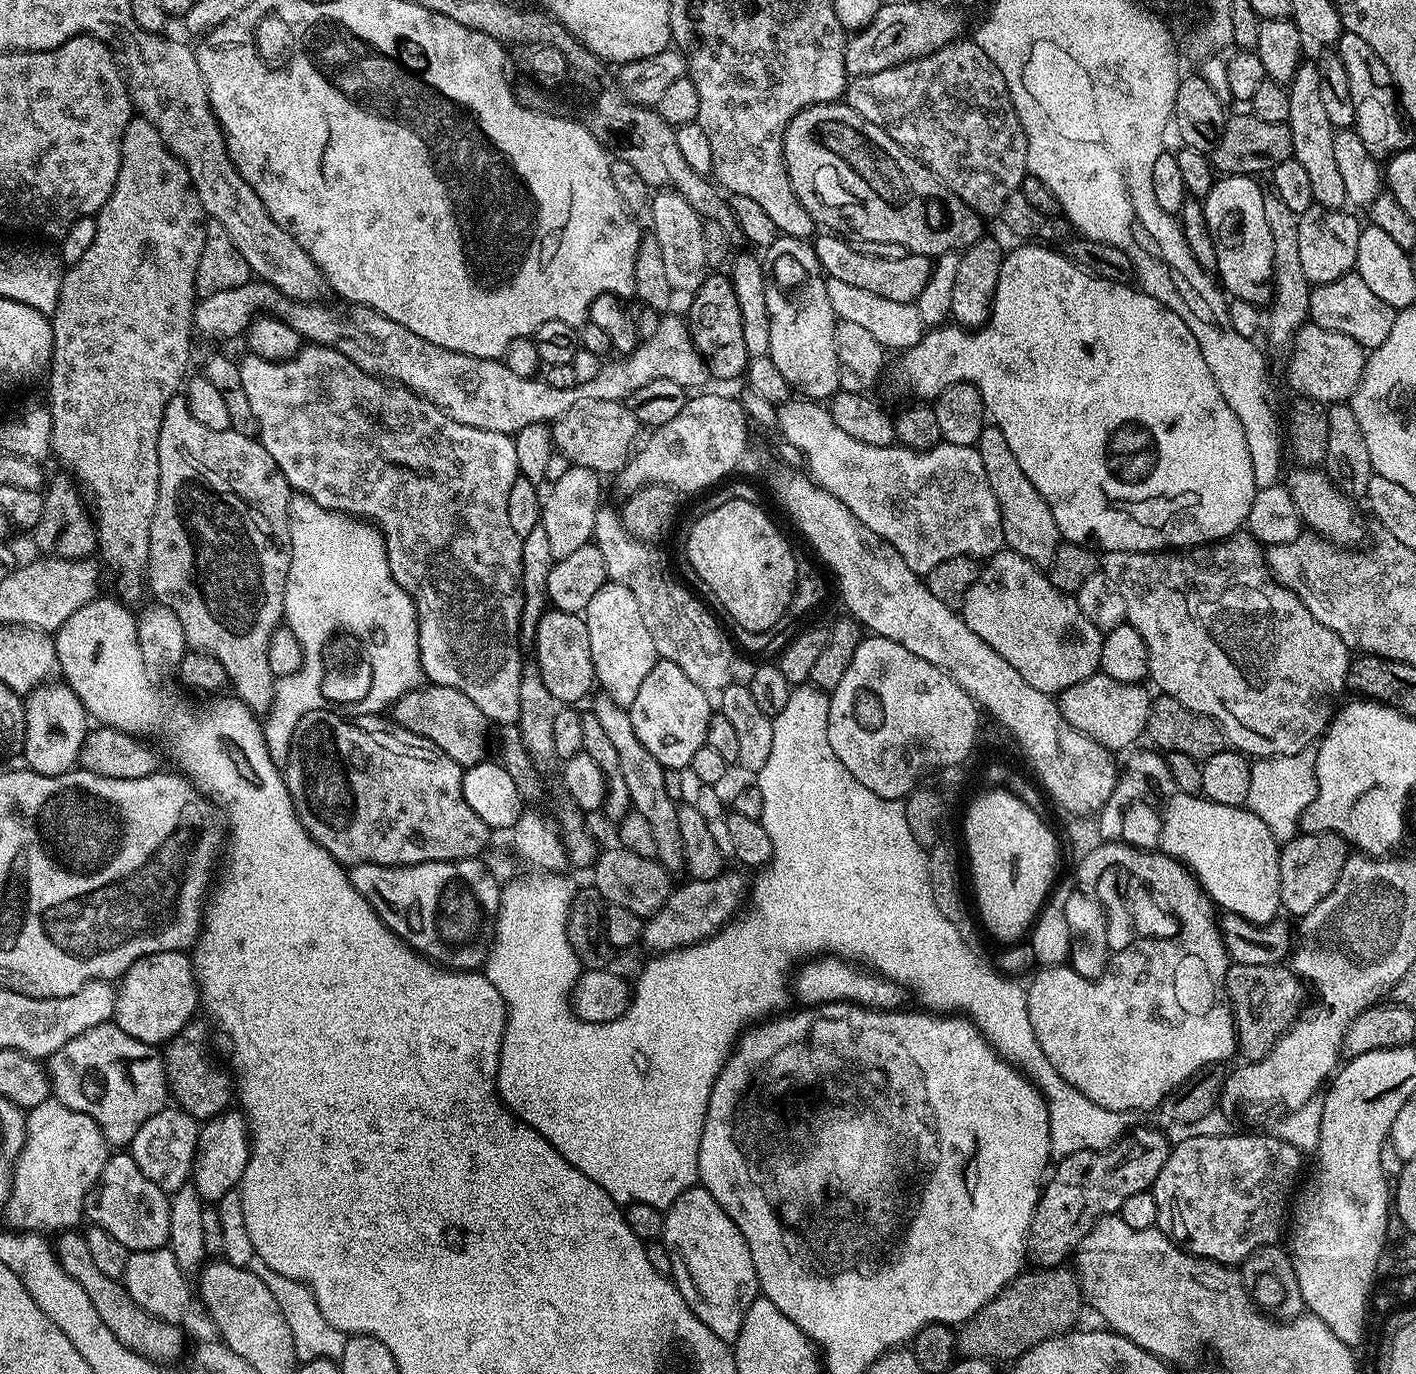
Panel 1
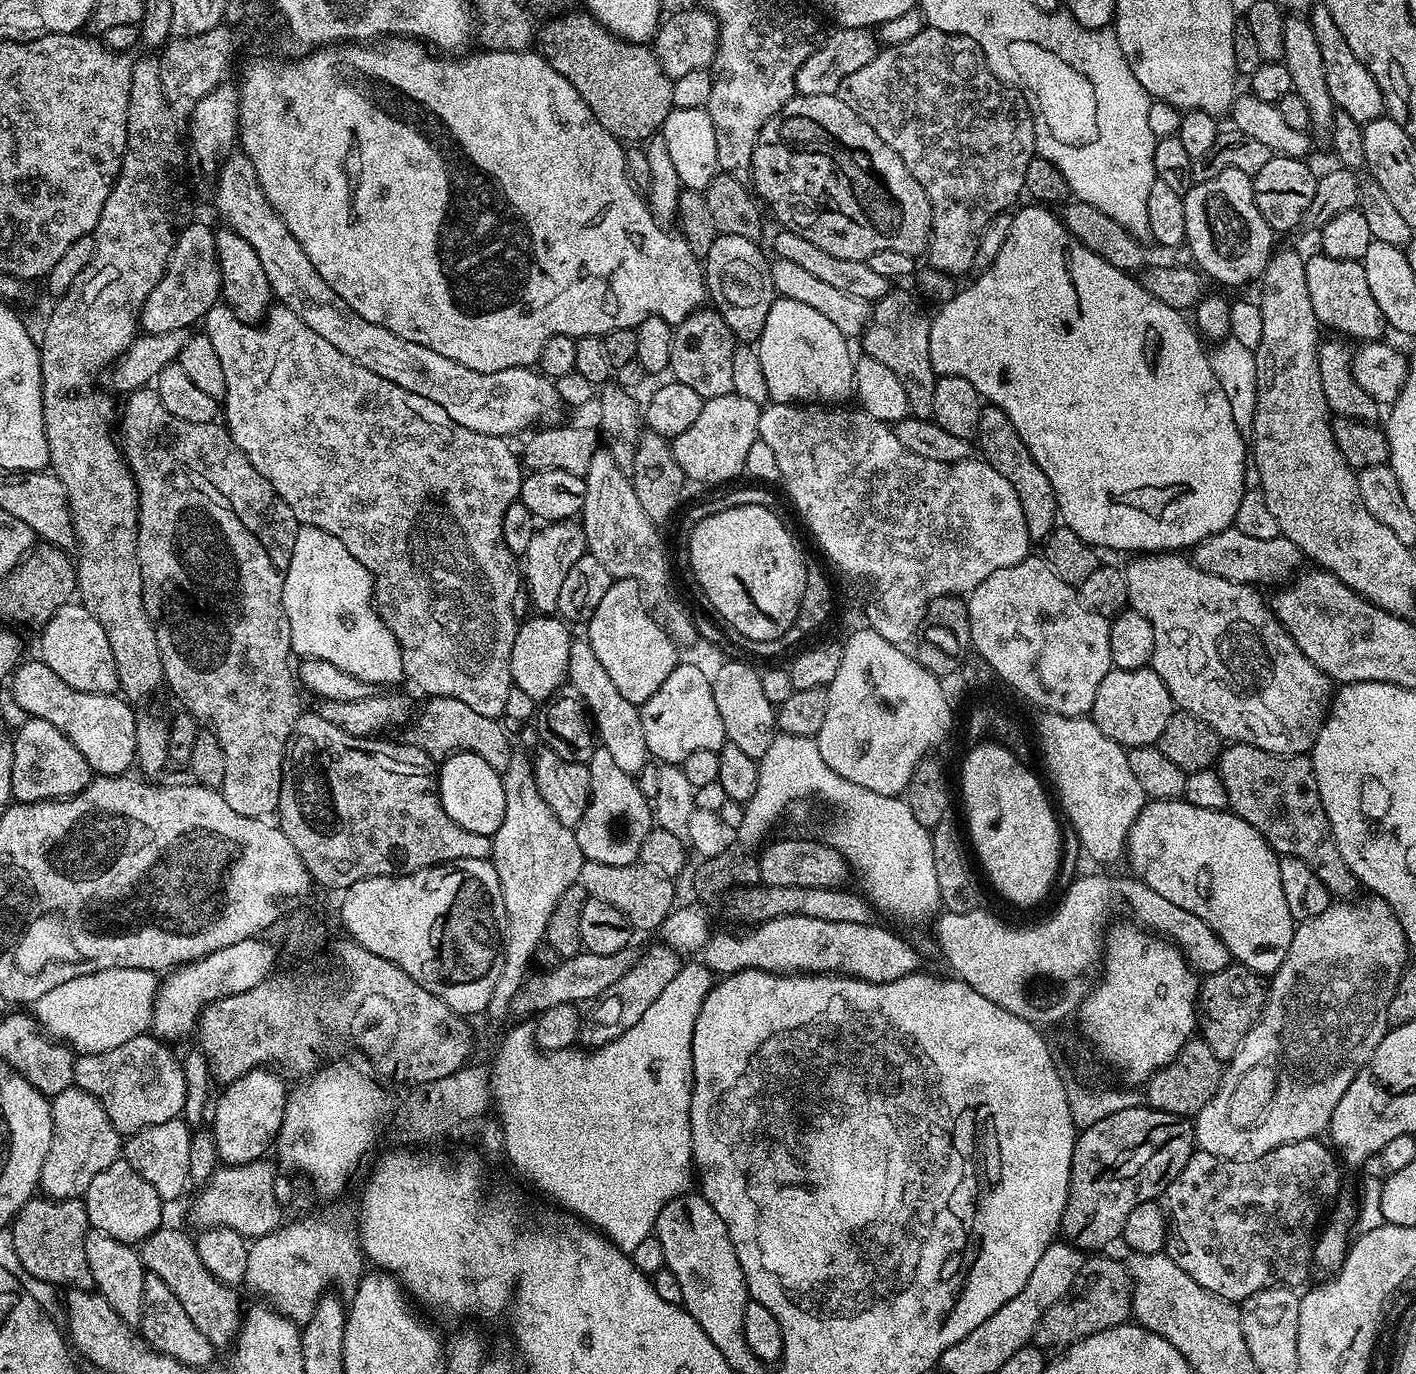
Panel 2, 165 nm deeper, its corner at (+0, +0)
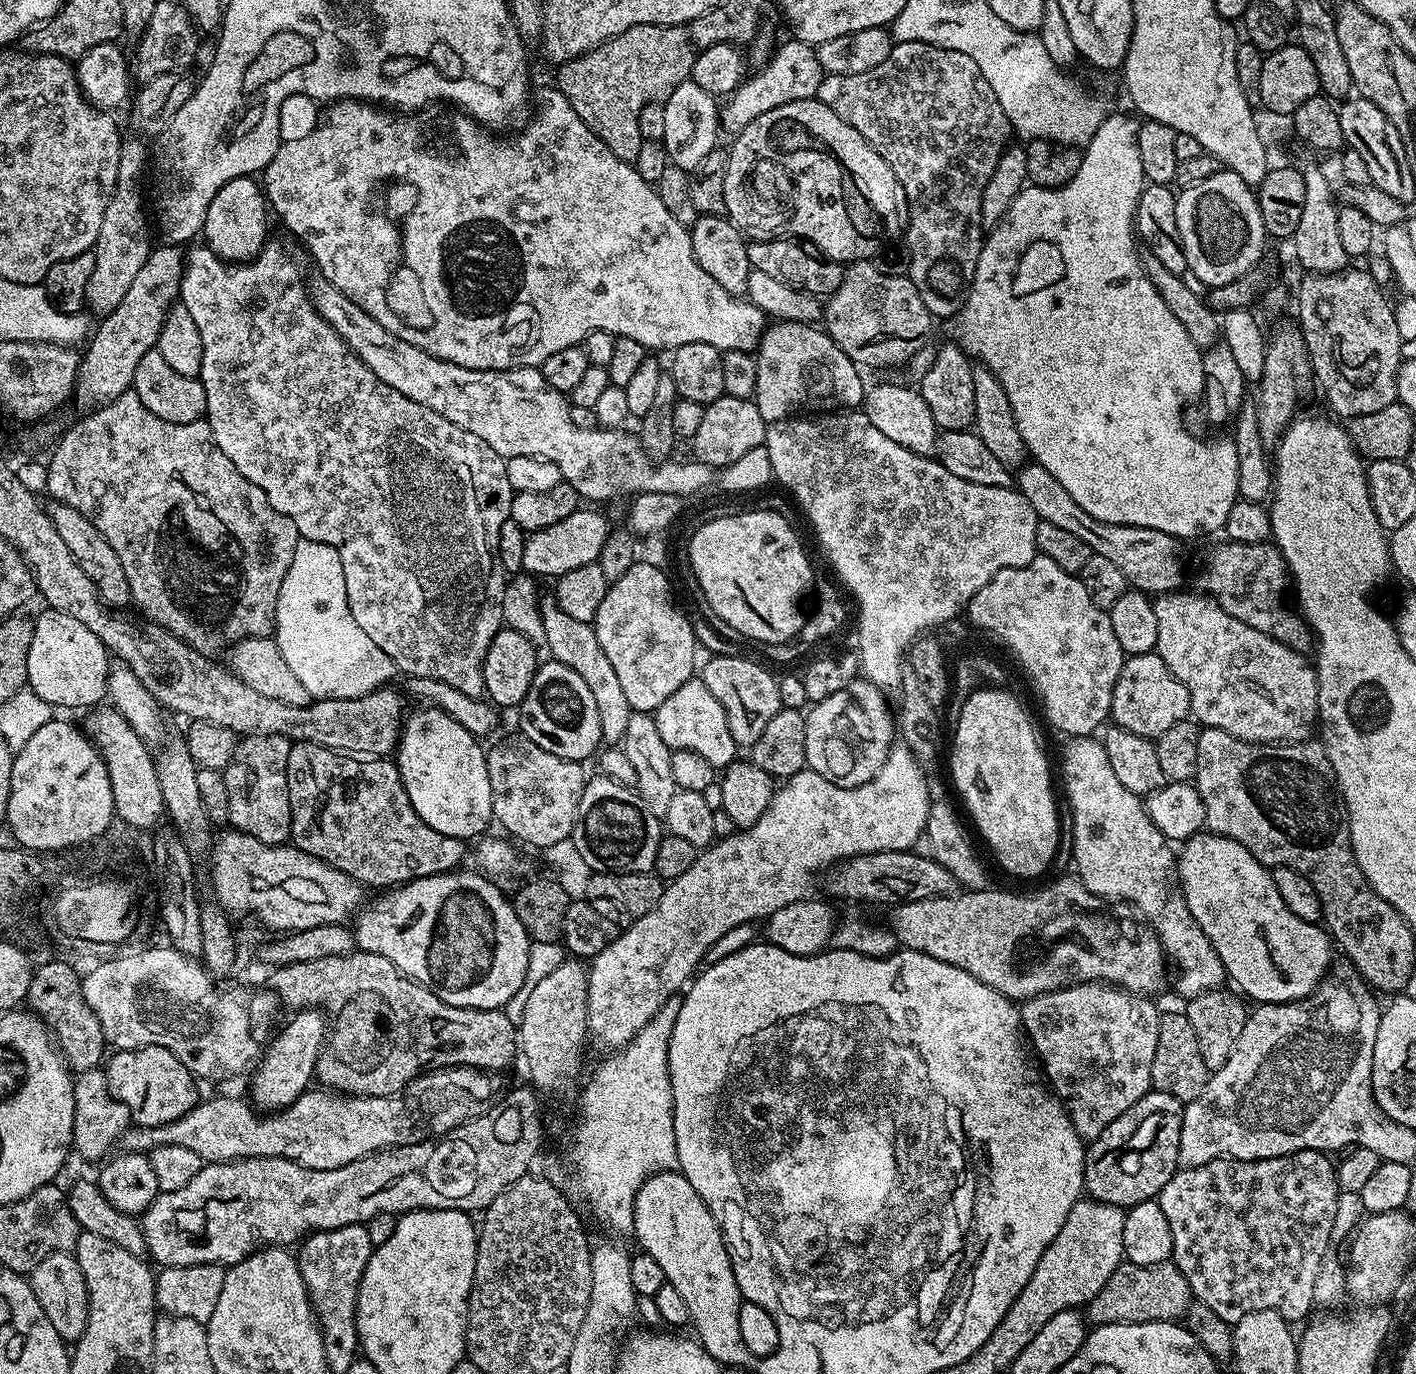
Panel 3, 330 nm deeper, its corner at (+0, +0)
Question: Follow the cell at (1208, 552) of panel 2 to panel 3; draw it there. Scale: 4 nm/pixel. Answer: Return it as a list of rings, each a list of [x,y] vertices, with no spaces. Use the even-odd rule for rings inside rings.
[[[1035,462],[1025,463],[1015,473],[1014,484],[1026,498],[1026,502],[1034,506],[1037,521],[1051,522],[1053,526],[1059,526],[1061,530],[1067,530],[1069,534],[1082,538],[1082,542],[1086,542],[1086,546],[1092,553],[1107,558],[1109,562],[1114,562],[1114,566],[1122,570],[1122,574],[1135,591],[1145,594],[1163,594],[1185,587],[1184,564],[1180,561],[1179,546],[1181,545],[1177,537],[1166,534],[1162,530],[1098,522],[1098,518],[1090,518],[1090,514],[1086,514],[1086,510],[1082,510],[1082,506],[1078,506],[1074,498],[1070,498],[1069,492],[1058,482],[1058,478],[1054,478],[1054,474],[1046,470],[1046,466]]]

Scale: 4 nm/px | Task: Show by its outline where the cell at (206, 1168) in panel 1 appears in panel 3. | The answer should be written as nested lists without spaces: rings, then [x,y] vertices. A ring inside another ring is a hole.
[[[301,1008],[289,1016],[292,1017],[289,1018],[288,1025],[271,1037],[270,1043],[263,1049],[251,1073],[251,1076],[253,1075],[251,1103],[268,1114],[288,1108],[300,1095],[309,1091],[311,1084],[308,1083],[313,1083],[316,1063],[320,1052],[324,1049],[326,1016],[323,1011]]]

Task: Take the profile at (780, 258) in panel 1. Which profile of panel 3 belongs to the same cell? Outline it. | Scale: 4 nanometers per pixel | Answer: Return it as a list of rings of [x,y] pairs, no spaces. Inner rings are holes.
[[[789,320],[769,323],[755,357],[758,382],[754,399],[766,422],[786,420],[793,414],[856,410],[864,403],[866,383],[860,377],[861,369],[816,324]]]

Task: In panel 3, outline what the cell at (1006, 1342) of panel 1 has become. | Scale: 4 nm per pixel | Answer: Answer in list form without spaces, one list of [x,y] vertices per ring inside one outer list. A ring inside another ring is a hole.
[[[1171,1260],[1154,1266],[1138,1266],[1121,1262],[1110,1274],[1110,1282],[1094,1294],[1086,1306],[1086,1320],[1089,1325],[1141,1324],[1142,1322],[1180,1322],[1187,1317],[1188,1308],[1194,1303],[1190,1282],[1182,1278],[1182,1270]]]

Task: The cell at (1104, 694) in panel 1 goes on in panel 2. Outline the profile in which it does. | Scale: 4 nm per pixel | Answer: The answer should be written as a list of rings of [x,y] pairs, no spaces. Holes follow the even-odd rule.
[[[1113,667],[1112,671],[1102,678],[1102,686],[1098,686],[1098,694],[1094,694],[1094,706],[1090,718],[1114,742],[1123,744],[1125,749],[1144,748],[1147,744],[1155,745],[1159,741],[1162,730],[1166,730],[1166,722],[1170,722],[1174,705],[1170,698],[1170,690],[1166,690],[1166,682],[1158,678],[1151,668],[1136,668],[1133,672]]]

